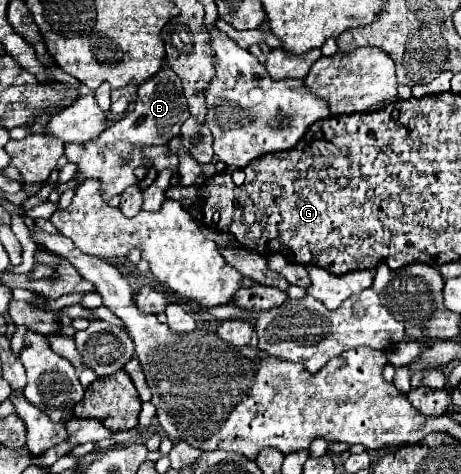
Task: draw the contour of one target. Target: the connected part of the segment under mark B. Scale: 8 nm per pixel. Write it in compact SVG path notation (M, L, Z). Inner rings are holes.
M165 65L155 77L145 81L137 91L137 101L133 111L127 111L117 123L113 123L99 139L87 143L65 143L67 161L77 165L75 179L81 185L85 179L101 181L103 201L109 201L115 195L121 195L125 187L135 185L135 167L151 167L151 161L141 153L143 147L167 145L173 137L179 135L181 123L189 117L187 101L179 77Z

